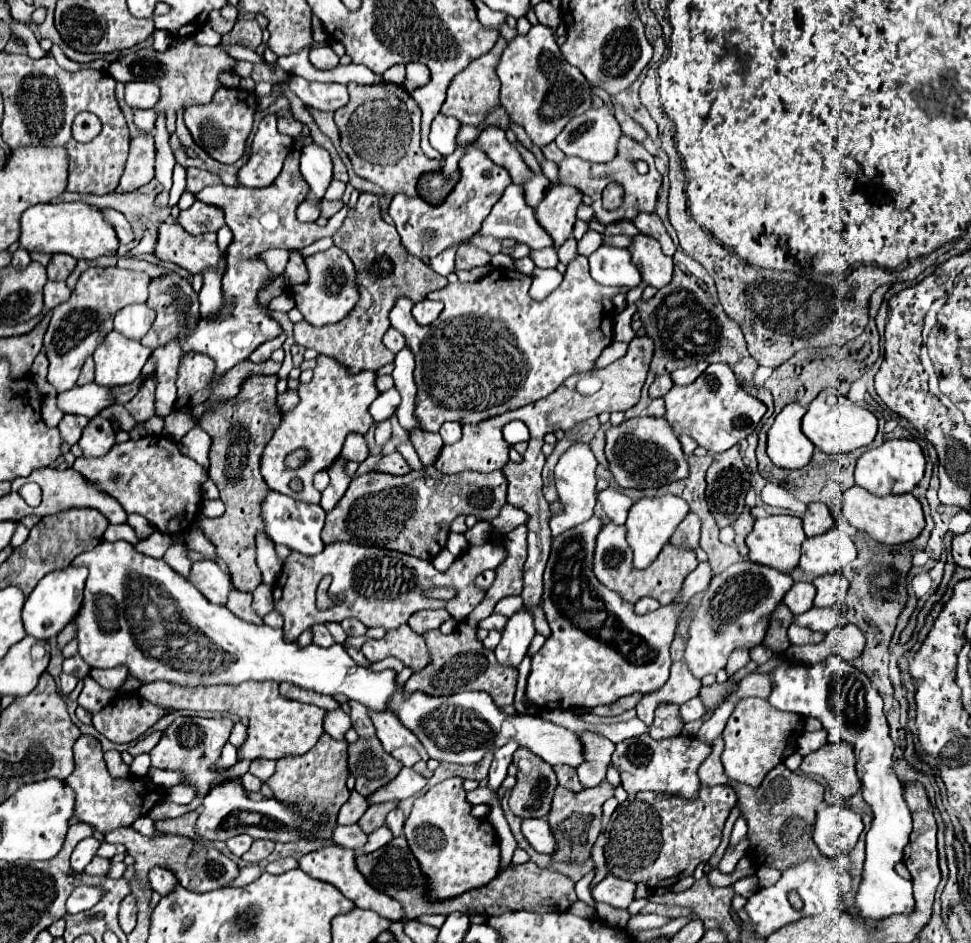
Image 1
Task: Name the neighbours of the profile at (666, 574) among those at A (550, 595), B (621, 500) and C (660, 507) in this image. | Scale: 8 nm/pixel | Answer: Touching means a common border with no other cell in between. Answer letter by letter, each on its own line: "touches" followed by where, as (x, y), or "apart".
A: touches (597, 577)
B: touches (617, 523)
C: touches (632, 551)

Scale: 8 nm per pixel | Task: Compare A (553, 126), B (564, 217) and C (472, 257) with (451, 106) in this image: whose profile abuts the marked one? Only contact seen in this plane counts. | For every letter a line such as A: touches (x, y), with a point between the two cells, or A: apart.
A: touches (497, 74)
B: apart
C: apart

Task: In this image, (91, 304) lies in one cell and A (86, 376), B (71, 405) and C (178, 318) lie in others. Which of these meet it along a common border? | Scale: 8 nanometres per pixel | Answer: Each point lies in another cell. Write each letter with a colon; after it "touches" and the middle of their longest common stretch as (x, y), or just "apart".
A: touches (80, 369)
B: touches (66, 390)
C: touches (148, 290)

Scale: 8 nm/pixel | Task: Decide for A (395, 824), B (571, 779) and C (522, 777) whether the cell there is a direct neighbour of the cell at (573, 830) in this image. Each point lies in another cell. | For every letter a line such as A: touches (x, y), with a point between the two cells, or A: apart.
A: apart
B: touches (569, 789)
C: touches (552, 800)

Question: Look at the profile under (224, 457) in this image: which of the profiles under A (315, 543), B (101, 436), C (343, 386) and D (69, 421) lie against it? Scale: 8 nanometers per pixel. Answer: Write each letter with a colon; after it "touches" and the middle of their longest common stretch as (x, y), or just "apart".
A: touches (261, 511)
B: apart
C: touches (263, 451)
D: apart

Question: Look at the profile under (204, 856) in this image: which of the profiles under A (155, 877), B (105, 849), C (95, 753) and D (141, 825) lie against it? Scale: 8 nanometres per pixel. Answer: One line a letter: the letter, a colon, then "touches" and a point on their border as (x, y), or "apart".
A: touches (163, 868)
B: touches (117, 843)
C: touches (117, 827)
D: touches (143, 834)

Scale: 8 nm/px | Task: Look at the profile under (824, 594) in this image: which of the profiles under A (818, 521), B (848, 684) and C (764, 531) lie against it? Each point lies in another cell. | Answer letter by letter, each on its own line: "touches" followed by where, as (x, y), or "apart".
A: apart
B: apart
C: apart

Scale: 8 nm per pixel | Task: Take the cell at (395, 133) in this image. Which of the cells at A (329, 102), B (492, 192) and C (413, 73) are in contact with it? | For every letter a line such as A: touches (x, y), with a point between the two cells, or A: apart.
A: touches (346, 102)
B: touches (405, 194)
C: touches (405, 89)

